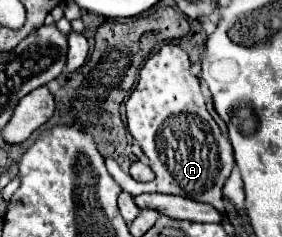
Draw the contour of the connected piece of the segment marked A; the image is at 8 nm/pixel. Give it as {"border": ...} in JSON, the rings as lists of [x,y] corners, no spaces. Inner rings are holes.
{"border":[[[164,44],[140,70],[140,80],[126,102],[126,126],[156,174],[152,182],[116,180],[116,184],[136,196],[142,192],[162,192],[206,202],[224,212],[222,186],[236,166],[232,144],[222,136],[218,124],[206,110],[200,80],[190,72],[188,54],[176,44]]]}

